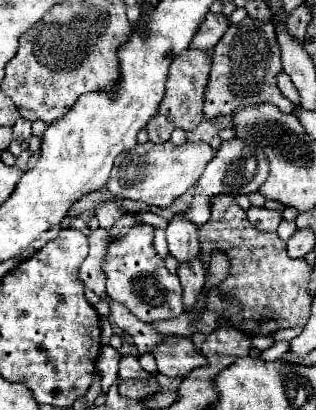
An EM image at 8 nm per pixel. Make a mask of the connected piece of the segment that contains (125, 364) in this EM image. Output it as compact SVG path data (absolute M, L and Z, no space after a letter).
M131 354L121 356L121 360L119 360L119 378L123 378L123 380L133 380L133 378L147 378L147 376L151 376L151 374L145 372L145 370L139 366L137 356L131 356Z

